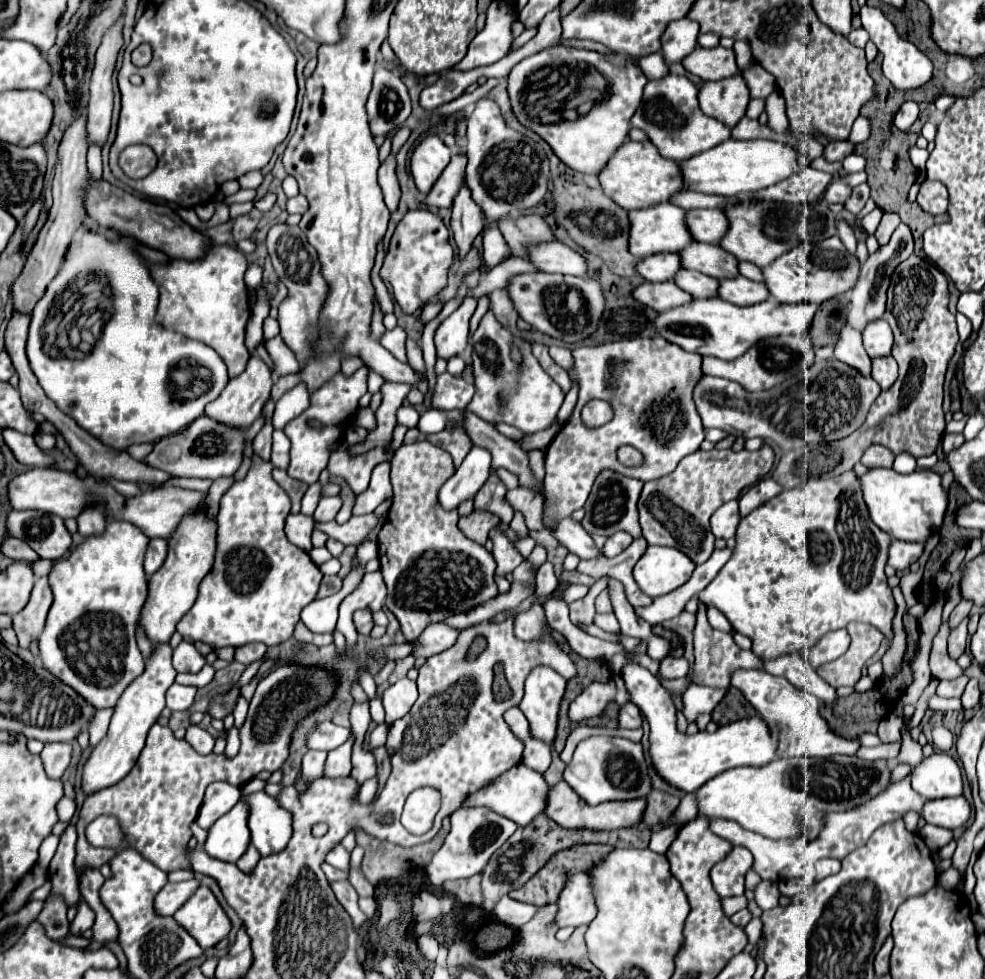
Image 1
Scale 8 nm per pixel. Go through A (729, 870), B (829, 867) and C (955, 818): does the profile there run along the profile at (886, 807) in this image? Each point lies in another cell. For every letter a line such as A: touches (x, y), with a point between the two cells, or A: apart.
A: touches (749, 852)
B: touches (824, 858)
C: touches (923, 809)

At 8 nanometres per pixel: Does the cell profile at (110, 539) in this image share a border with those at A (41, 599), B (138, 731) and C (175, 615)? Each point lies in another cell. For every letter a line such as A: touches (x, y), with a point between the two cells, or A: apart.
A: touches (49, 609)
B: touches (130, 683)
C: touches (143, 603)

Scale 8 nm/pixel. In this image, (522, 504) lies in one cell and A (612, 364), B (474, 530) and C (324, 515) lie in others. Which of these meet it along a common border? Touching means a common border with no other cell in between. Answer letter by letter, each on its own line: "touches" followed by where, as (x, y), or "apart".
A: touches (542, 508)
B: apart
C: apart

